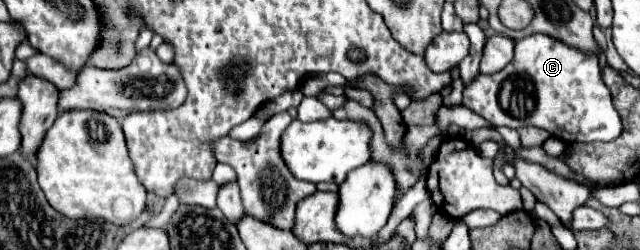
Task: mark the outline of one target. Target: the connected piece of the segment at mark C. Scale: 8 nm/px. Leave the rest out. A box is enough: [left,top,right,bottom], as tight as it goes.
[464,35,622,143]

